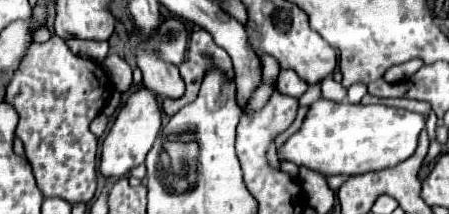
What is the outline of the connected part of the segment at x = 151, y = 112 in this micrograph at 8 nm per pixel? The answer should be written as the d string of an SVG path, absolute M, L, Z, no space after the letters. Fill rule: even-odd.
M140 86L134 94L130 94L126 104L120 108L108 136L102 142L102 160L100 160L102 176L106 178L124 176L130 168L142 164L160 132L160 126L162 126L162 106L158 102L158 96L150 88Z

